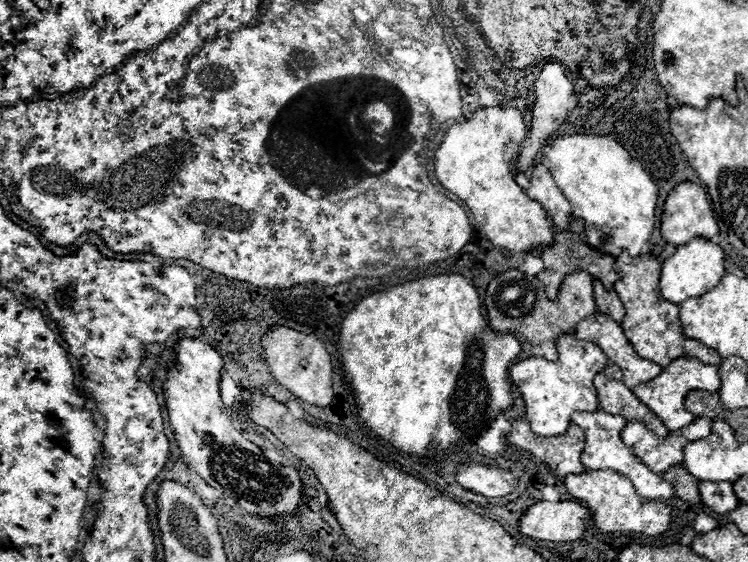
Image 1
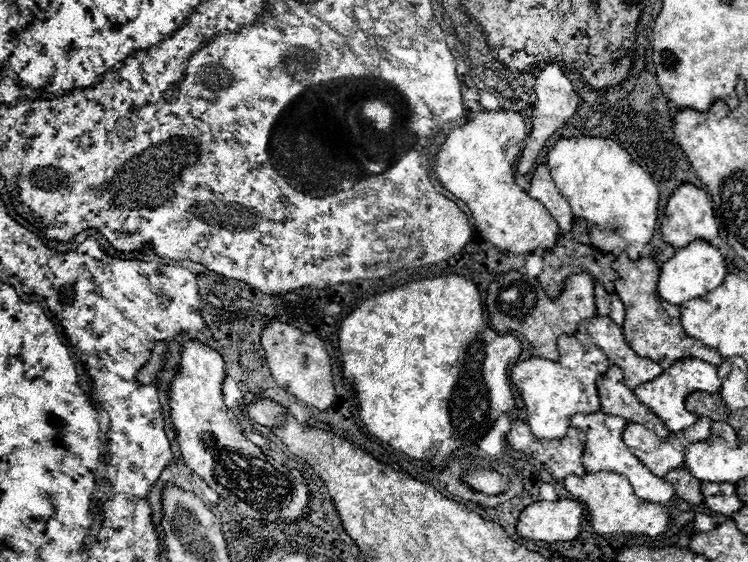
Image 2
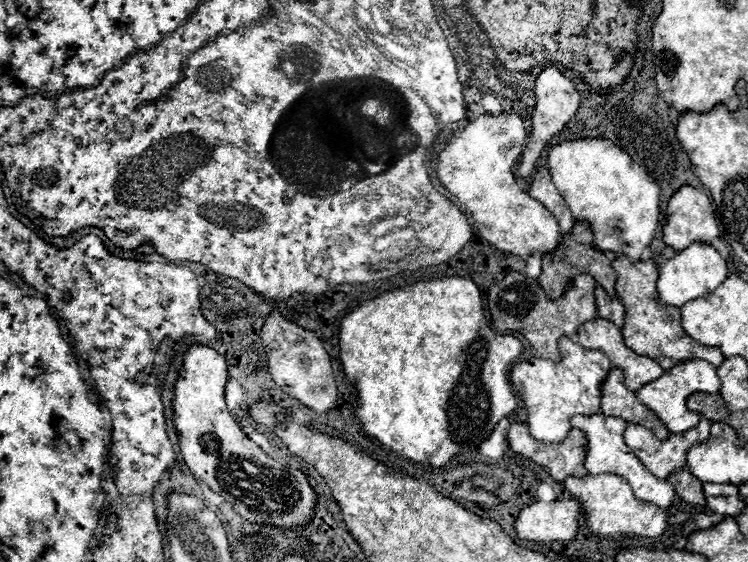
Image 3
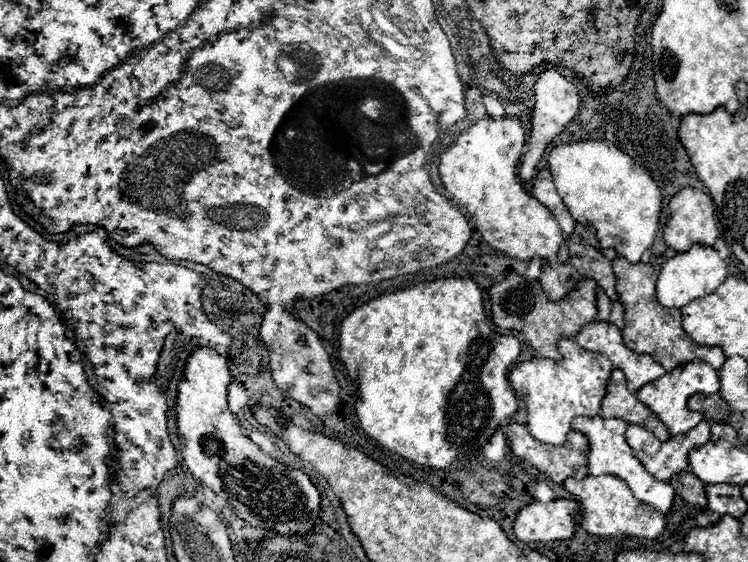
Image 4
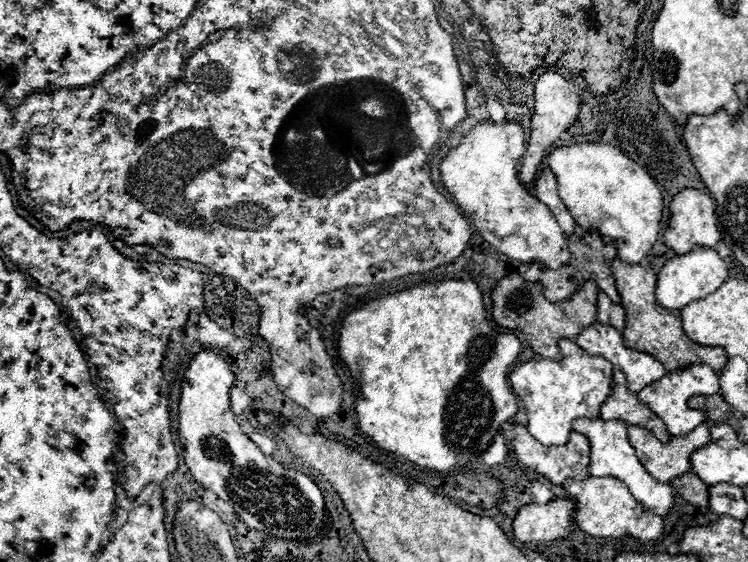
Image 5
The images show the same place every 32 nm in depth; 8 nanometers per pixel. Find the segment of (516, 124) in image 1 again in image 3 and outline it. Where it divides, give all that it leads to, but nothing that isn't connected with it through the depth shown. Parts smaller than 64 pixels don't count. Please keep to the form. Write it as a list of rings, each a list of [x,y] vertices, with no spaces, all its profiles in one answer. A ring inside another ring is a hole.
[[[486,112],[486,114],[478,116],[474,122],[470,122],[468,126],[452,132],[446,148],[438,154],[436,174],[438,174],[438,180],[442,182],[442,186],[448,192],[452,192],[470,210],[472,220],[474,220],[474,230],[486,242],[490,242],[492,246],[496,246],[502,252],[510,252],[510,254],[522,256],[526,260],[536,252],[552,254],[562,240],[562,232],[560,232],[560,226],[556,224],[556,218],[552,218],[552,214],[538,200],[532,200],[516,184],[512,168],[520,160],[524,144],[526,144],[526,128],[518,114],[502,112],[496,116],[496,114]]]

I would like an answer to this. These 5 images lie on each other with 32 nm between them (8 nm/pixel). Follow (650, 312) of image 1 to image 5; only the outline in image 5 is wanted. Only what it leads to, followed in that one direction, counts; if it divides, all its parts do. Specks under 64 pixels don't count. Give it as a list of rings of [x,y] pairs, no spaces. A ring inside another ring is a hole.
[[[616,258],[612,262],[612,272],[616,278],[616,290],[622,298],[624,310],[626,310],[626,326],[622,330],[626,348],[654,356],[658,362],[662,362],[666,372],[672,372],[672,370],[678,370],[678,368],[684,368],[690,364],[708,364],[716,372],[720,372],[724,368],[728,358],[722,348],[718,348],[718,346],[710,348],[710,346],[700,346],[700,344],[692,342],[682,330],[680,310],[662,308],[656,302],[656,296],[654,296],[656,274],[650,266],[640,266],[640,264],[632,266],[632,264],[626,264],[624,260]]]

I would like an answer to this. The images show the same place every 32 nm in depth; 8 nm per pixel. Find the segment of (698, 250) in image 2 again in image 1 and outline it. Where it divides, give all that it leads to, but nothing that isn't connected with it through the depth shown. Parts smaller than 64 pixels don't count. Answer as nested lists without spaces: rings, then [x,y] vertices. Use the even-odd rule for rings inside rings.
[[[694,238],[676,248],[676,252],[662,264],[660,274],[660,294],[672,304],[680,304],[686,298],[696,298],[712,290],[724,276],[724,252],[718,244],[706,238]]]

